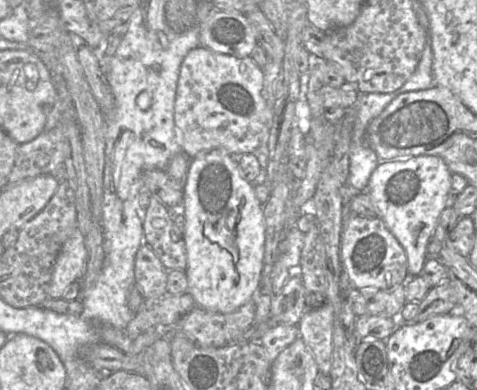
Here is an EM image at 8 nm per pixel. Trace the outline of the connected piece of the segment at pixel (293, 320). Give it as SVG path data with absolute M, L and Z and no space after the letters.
M290 267L288 271L290 280L279 294L271 297L270 320L274 324L297 325L308 309L301 267Z

